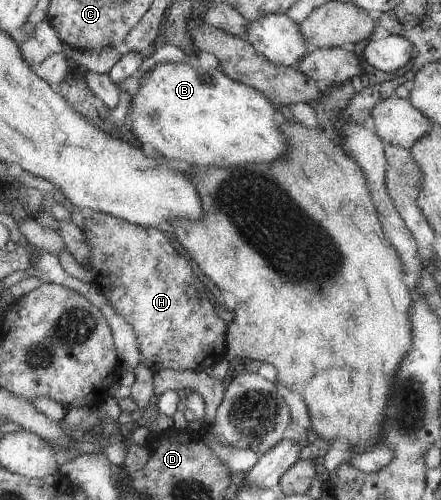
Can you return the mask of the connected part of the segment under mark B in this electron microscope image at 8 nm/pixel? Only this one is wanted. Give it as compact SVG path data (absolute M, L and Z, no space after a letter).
M163 62L158 63L153 69L145 72L140 77L140 86L137 93L132 96L130 101L129 112L127 115L127 125L134 136L139 140L141 144L151 144L162 154L165 159L176 160L180 165L196 166L200 168L218 167L218 166L242 166L242 164L252 164L252 162L272 162L274 158L282 156L284 150L286 150L286 138L280 134L278 130L278 122L280 122L280 114L276 110L276 106L272 100L270 100L265 94L262 94L259 90L245 85L241 82L236 82L236 79L231 79L220 68L202 70L200 67L194 68L182 62Z

